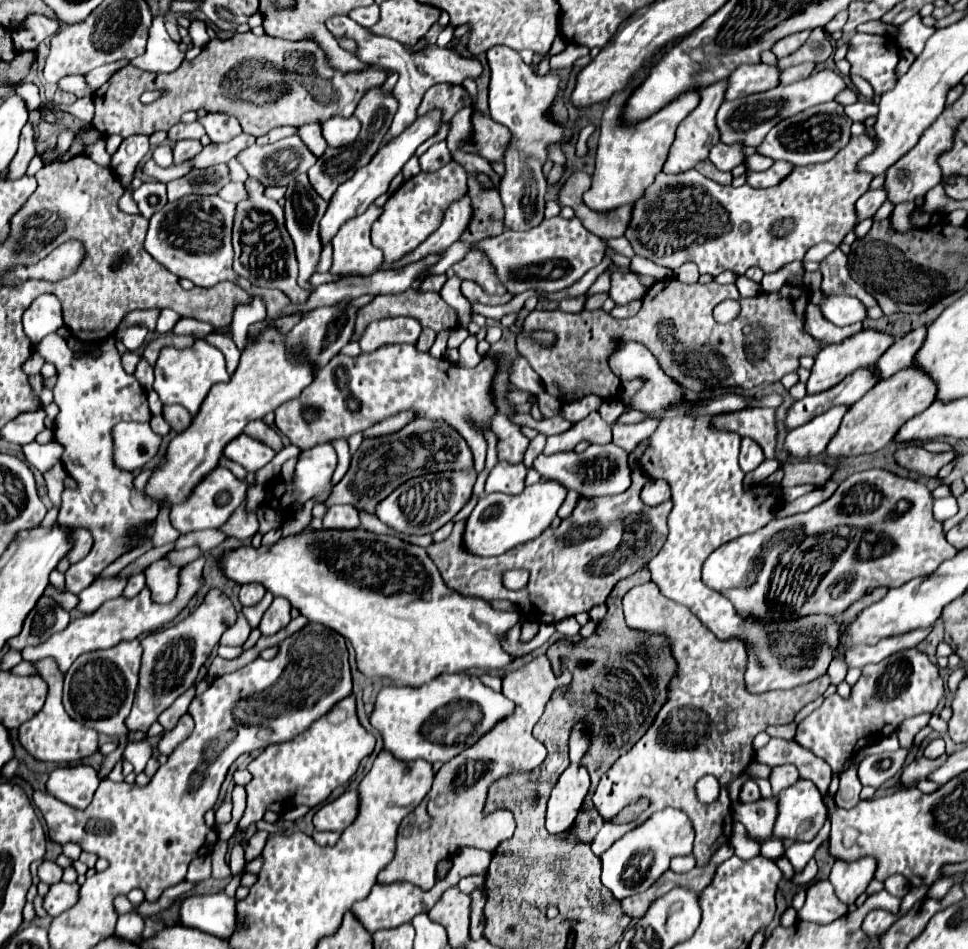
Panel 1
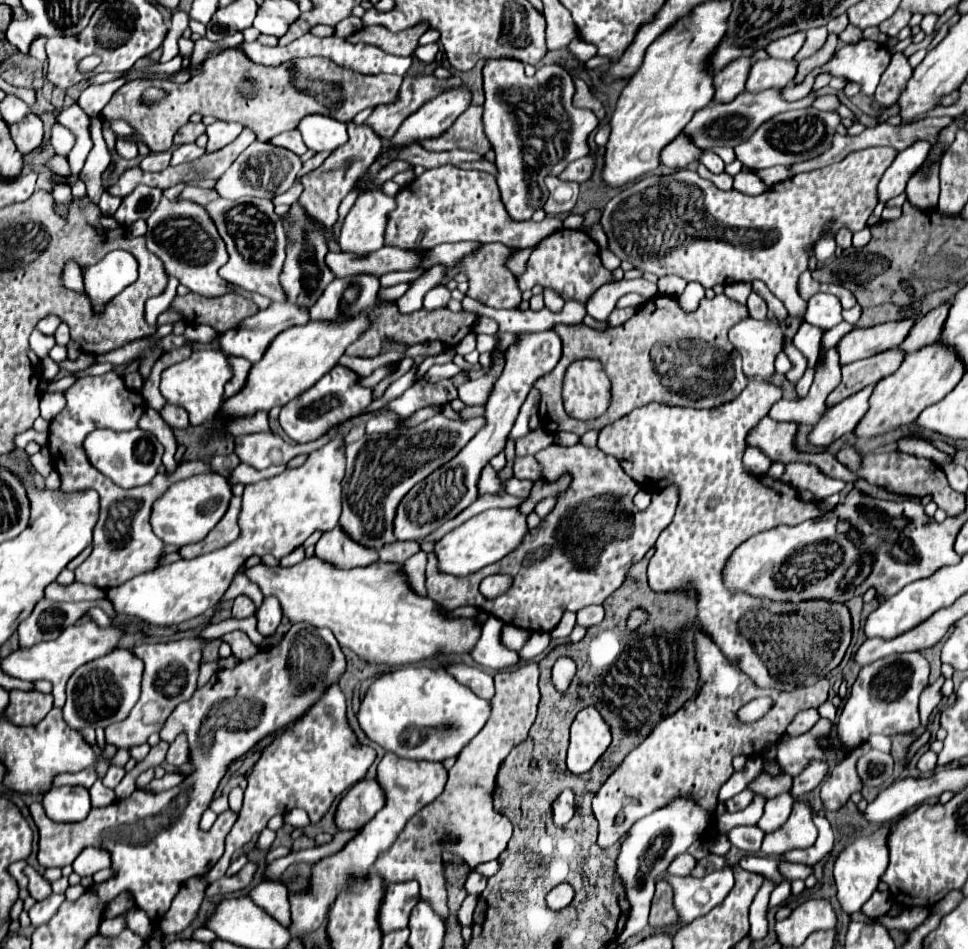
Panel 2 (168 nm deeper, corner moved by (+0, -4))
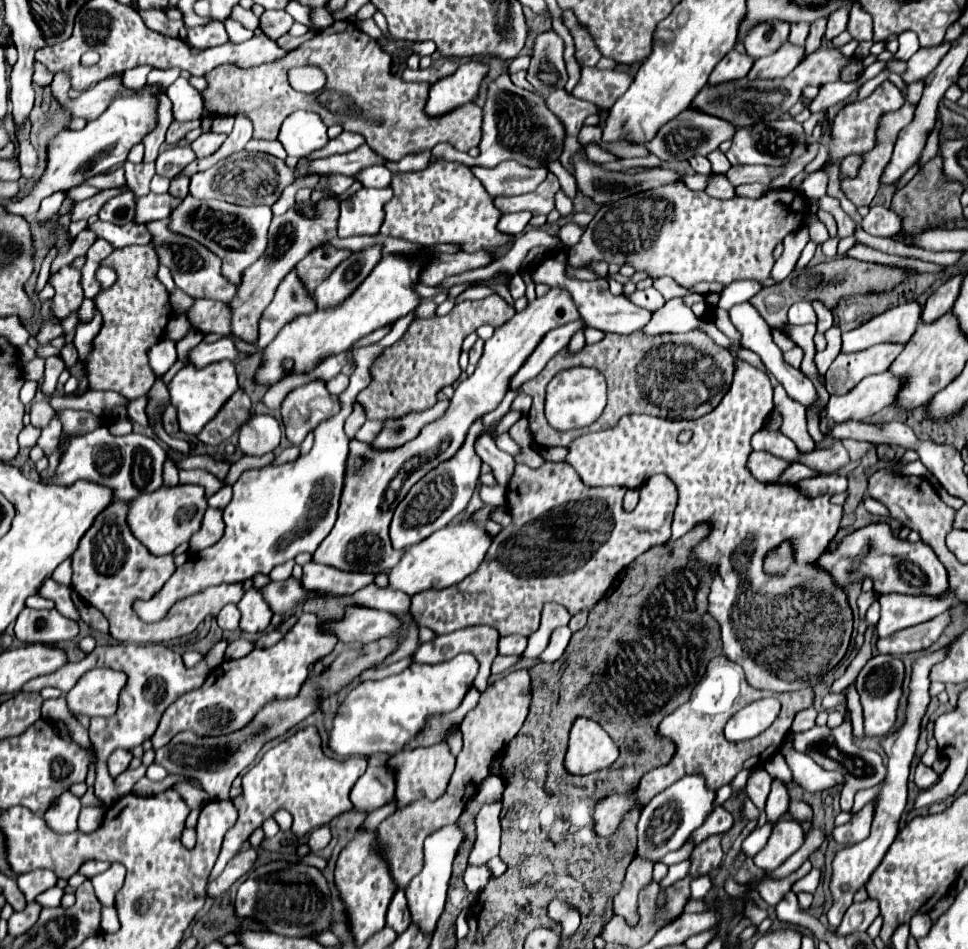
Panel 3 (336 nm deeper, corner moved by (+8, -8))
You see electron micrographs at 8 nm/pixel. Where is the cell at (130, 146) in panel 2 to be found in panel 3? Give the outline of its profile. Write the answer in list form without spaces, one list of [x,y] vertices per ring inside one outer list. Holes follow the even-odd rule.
[[[146,84],[130,96],[116,98],[96,120],[88,122],[82,130],[64,130],[48,142],[48,160],[44,174],[34,182],[32,190],[20,198],[4,204],[4,210],[14,216],[32,218],[40,208],[40,202],[54,192],[68,192],[80,186],[84,180],[96,174],[104,174],[114,164],[126,162],[132,146],[140,144],[142,138],[152,132],[158,124],[158,94],[164,92],[160,84]]]

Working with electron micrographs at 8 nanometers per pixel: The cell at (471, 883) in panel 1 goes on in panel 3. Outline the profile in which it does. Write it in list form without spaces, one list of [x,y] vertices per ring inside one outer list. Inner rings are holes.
[[[488,864],[468,866],[464,872],[464,884],[472,894],[480,894],[490,878],[492,878],[492,870],[488,868]]]

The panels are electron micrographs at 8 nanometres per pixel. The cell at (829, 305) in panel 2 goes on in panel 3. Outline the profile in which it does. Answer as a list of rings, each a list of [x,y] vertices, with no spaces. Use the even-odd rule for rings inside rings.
[[[796,302],[790,306],[788,310],[788,322],[798,326],[798,324],[808,324],[808,322],[816,322],[816,314],[812,310],[810,302]]]

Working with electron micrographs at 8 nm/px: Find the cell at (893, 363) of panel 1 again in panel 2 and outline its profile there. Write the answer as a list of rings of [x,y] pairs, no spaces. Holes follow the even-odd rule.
[[[942,304],[934,310],[930,310],[928,314],[924,314],[920,320],[916,320],[908,338],[900,344],[902,352],[912,354],[912,352],[936,342],[940,336],[940,330],[944,326],[944,320],[948,316],[948,308],[950,308],[950,304]]]

